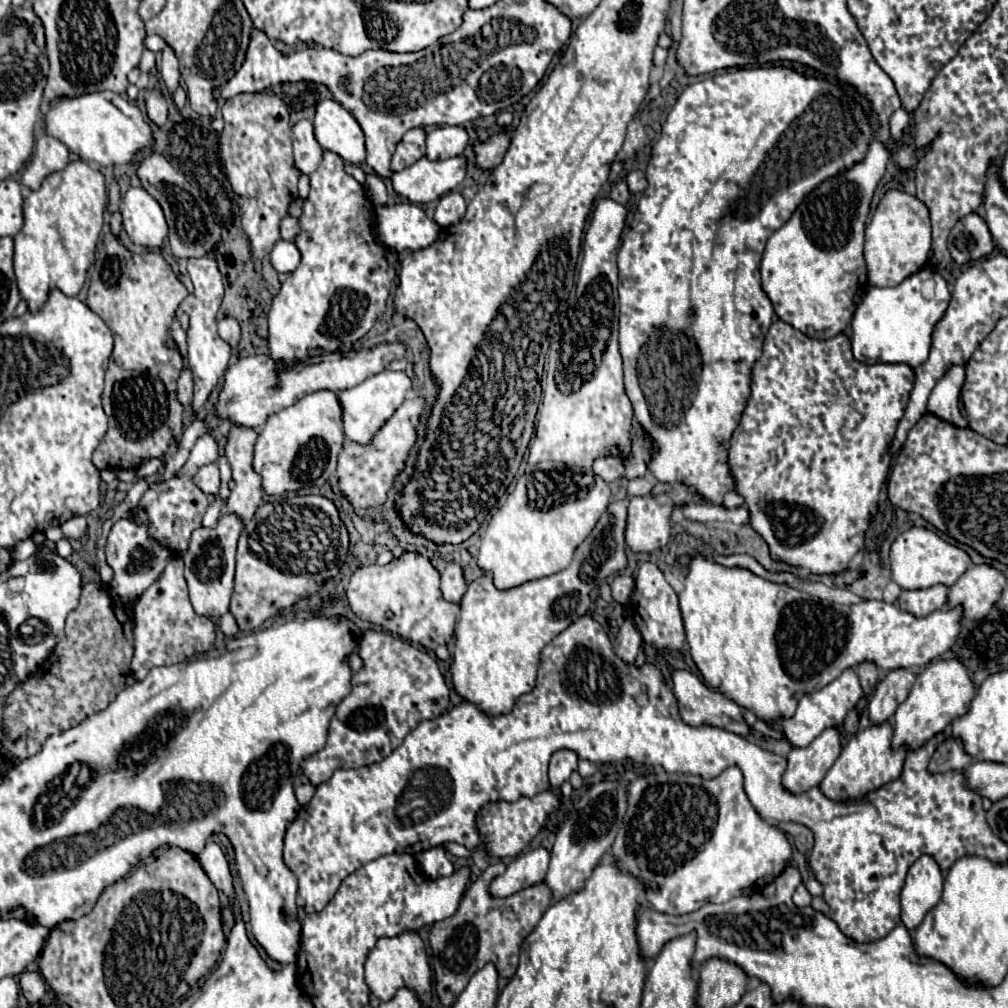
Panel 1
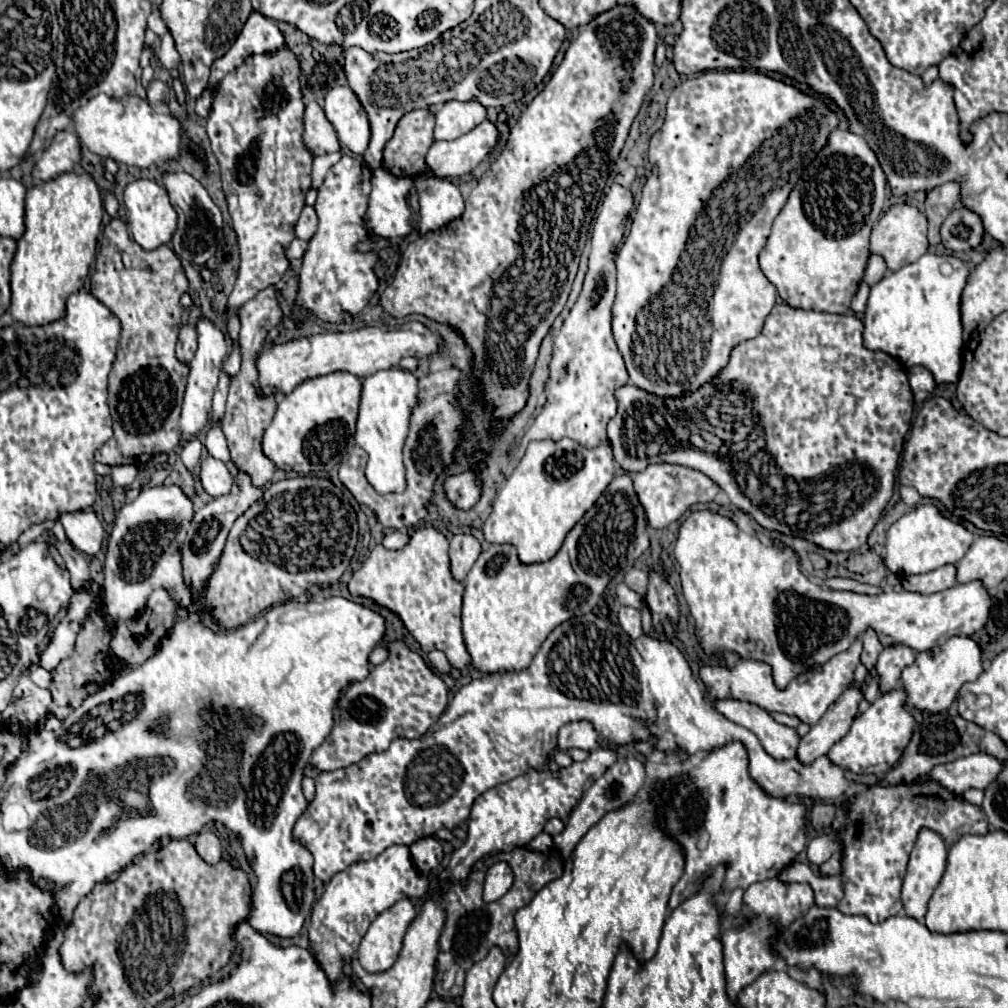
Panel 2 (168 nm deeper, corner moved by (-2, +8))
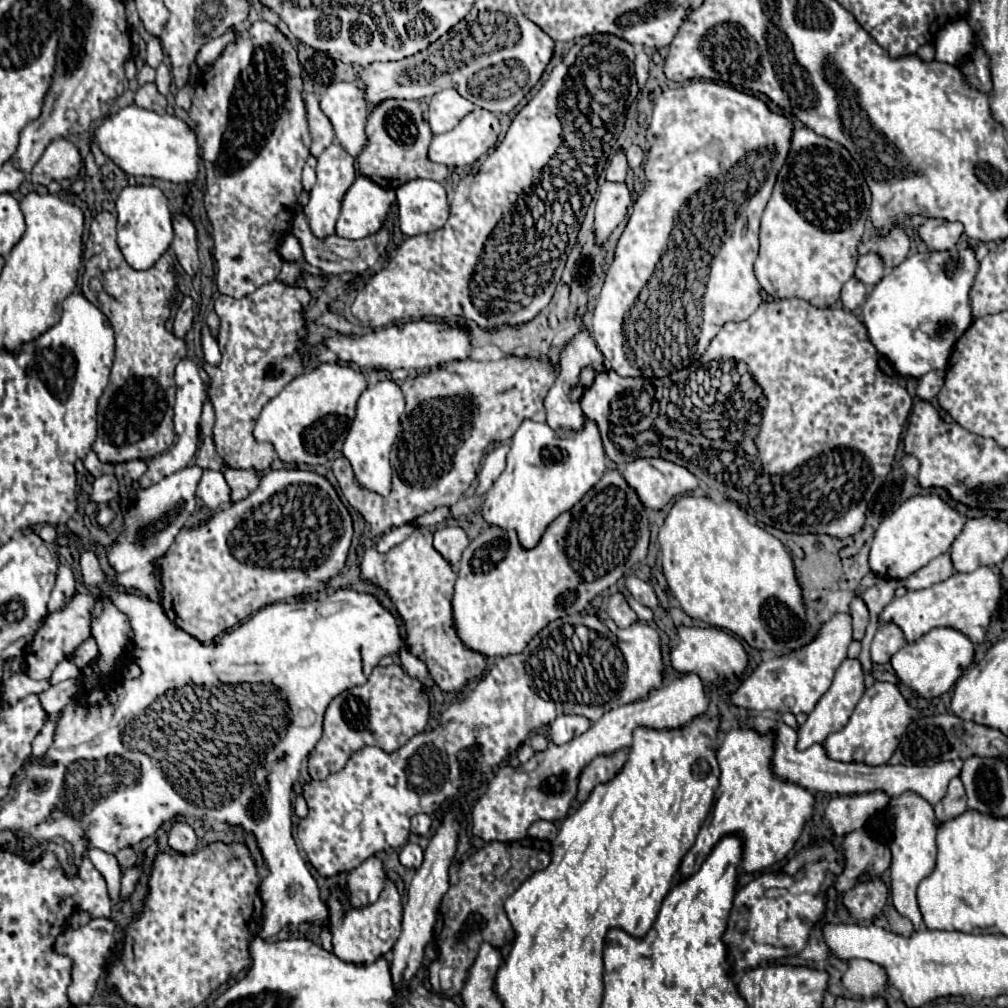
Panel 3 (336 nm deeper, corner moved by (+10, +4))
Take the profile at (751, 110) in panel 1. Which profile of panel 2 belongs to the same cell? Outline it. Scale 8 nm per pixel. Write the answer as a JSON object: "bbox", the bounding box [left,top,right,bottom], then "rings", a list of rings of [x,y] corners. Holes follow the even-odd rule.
{"bbox":[612,69,840,399],"rings":[[[726,69],[726,71],[704,71],[700,77],[688,79],[684,83],[680,83],[666,105],[666,119],[664,125],[660,129],[660,133],[656,131],[650,139],[650,149],[648,149],[648,161],[652,165],[650,175],[646,177],[646,185],[642,189],[642,199],[636,207],[636,217],[632,221],[630,233],[622,245],[622,249],[618,251],[616,257],[616,269],[618,269],[618,293],[616,293],[616,301],[614,301],[614,309],[612,309],[612,331],[614,331],[614,339],[616,345],[626,361],[626,369],[630,375],[630,383],[638,389],[644,389],[660,399],[676,399],[676,397],[684,397],[690,395],[694,391],[698,391],[702,385],[706,385],[708,381],[712,381],[714,377],[718,377],[724,367],[730,361],[730,353],[738,343],[744,343],[748,339],[758,337],[758,333],[764,327],[766,317],[770,315],[774,303],[776,303],[776,289],[774,285],[766,279],[766,275],[760,271],[758,267],[758,253],[762,251],[768,235],[770,235],[770,227],[772,221],[776,219],[776,215],[782,211],[782,207],[788,201],[790,191],[794,189],[796,181],[800,179],[802,171],[806,169],[806,165],[812,163],[812,159],[816,159],[816,155],[828,145],[828,137],[834,129],[838,129],[840,125],[840,117],[834,109],[830,109],[824,99],[820,97],[810,97],[806,93],[802,93],[798,87],[784,83],[780,79],[774,79],[766,73],[754,71],[754,69],[742,69],[742,71],[734,71],[734,69]],[[684,253],[694,253],[688,257],[688,263],[696,263],[696,265],[704,265],[702,259],[706,253],[706,275],[698,275],[694,279],[688,277],[684,281],[674,281],[674,275],[680,267],[680,261],[684,257]]]}

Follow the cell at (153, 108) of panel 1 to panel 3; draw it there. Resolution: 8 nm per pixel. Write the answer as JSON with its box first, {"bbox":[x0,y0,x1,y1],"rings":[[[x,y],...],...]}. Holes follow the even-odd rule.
{"bbox":[136,83,166,113],"rings":[[[146,83],[136,91],[136,105],[162,113],[166,109],[166,97],[158,93],[156,83]]]}

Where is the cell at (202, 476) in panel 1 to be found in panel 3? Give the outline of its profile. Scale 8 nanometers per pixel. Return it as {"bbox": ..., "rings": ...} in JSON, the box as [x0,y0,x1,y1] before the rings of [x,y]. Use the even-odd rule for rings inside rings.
{"bbox":[196,469,230,511],"rings":[[[212,469],[204,471],[202,481],[198,483],[196,495],[212,511],[226,507],[230,503],[230,487],[228,487],[224,475],[220,471],[212,471]]]}

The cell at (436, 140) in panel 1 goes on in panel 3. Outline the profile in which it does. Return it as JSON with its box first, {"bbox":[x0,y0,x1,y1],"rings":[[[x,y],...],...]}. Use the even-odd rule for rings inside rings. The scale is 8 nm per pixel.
{"bbox":[428,89,474,135],"rings":[[[444,89],[432,95],[428,113],[432,133],[438,135],[454,129],[462,121],[462,117],[468,115],[470,111],[474,111],[474,103],[464,99],[456,89]]]}

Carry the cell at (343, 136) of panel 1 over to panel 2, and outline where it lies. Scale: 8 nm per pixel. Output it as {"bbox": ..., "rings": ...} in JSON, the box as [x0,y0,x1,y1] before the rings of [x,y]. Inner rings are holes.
{"bbox":[324,87,370,155],"rings":[[[334,87],[326,95],[324,103],[326,119],[338,133],[340,143],[356,153],[362,155],[370,141],[370,125],[366,111],[362,109],[358,97],[354,97],[350,87]]]}

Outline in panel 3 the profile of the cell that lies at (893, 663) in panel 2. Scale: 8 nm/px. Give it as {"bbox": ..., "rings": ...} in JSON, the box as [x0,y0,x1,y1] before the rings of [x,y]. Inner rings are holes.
{"bbox":[872,623,906,665],"rings":[[[880,623],[874,641],[872,641],[872,661],[876,665],[884,665],[890,661],[890,657],[902,647],[906,645],[906,637],[902,633],[902,629],[896,623]]]}

